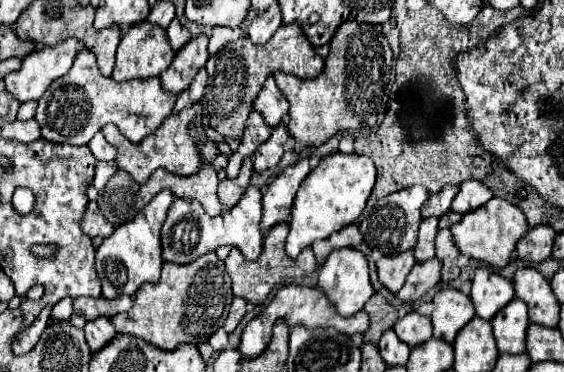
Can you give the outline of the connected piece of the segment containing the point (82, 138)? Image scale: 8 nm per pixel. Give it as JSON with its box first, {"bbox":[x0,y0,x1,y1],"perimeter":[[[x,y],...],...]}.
{"bbox":[35,49,175,145],"perimeter":[[[81,49],[69,73],[55,79],[39,99],[35,119],[41,125],[41,137],[55,143],[87,145],[107,123],[115,123],[131,143],[139,143],[163,125],[175,107],[175,99],[171,91],[163,89],[159,77],[117,83],[113,77],[101,75],[91,49]]]}

